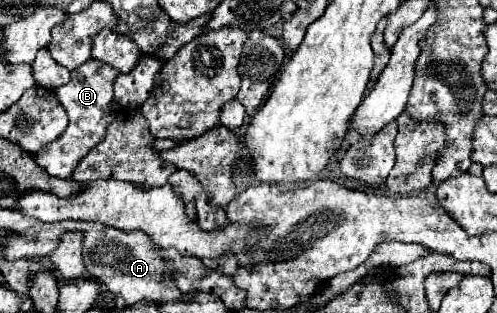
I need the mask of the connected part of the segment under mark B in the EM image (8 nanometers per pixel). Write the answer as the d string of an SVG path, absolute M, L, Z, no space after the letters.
M89 59L85 65L71 71L71 81L55 91L57 99L65 107L69 115L69 127L67 131L53 141L53 145L47 145L39 153L35 153L35 161L53 177L65 179L71 177L77 163L105 137L107 125L117 117L121 111L121 105L113 101L113 81L117 77L117 69L111 69L111 65L103 65L103 61Z

